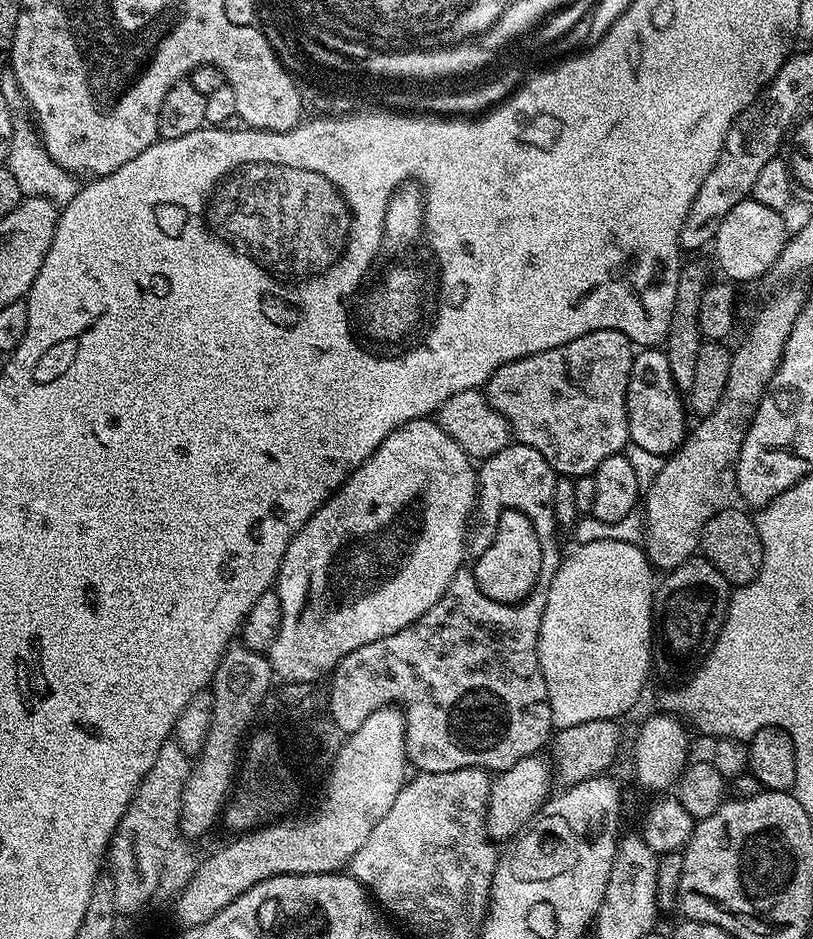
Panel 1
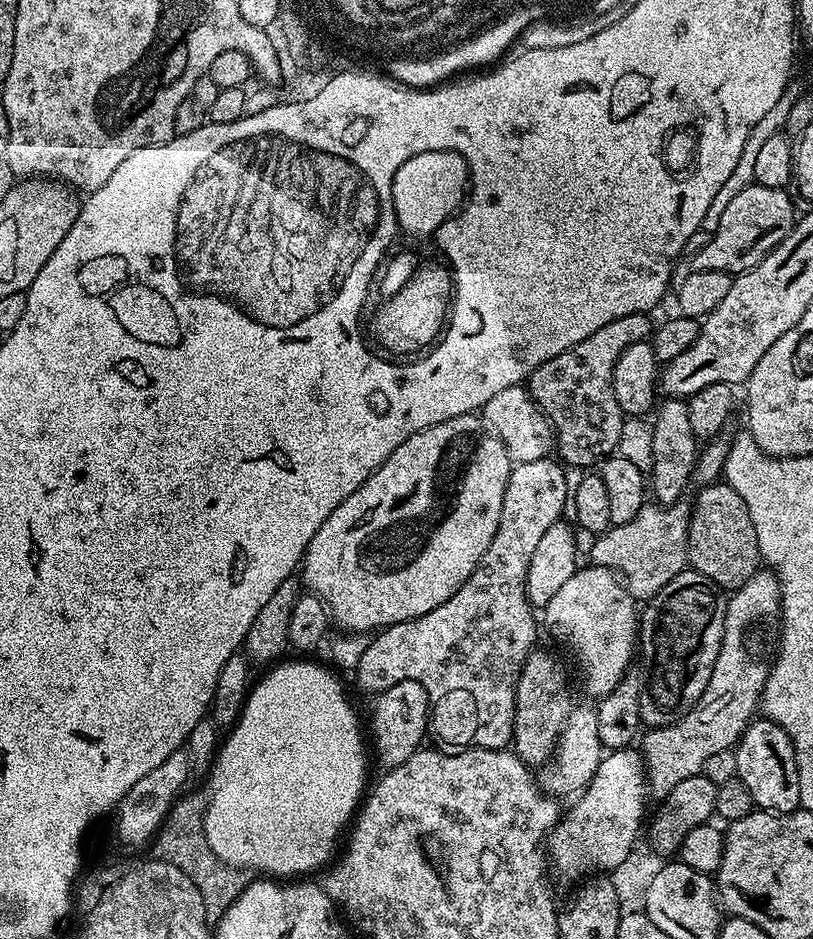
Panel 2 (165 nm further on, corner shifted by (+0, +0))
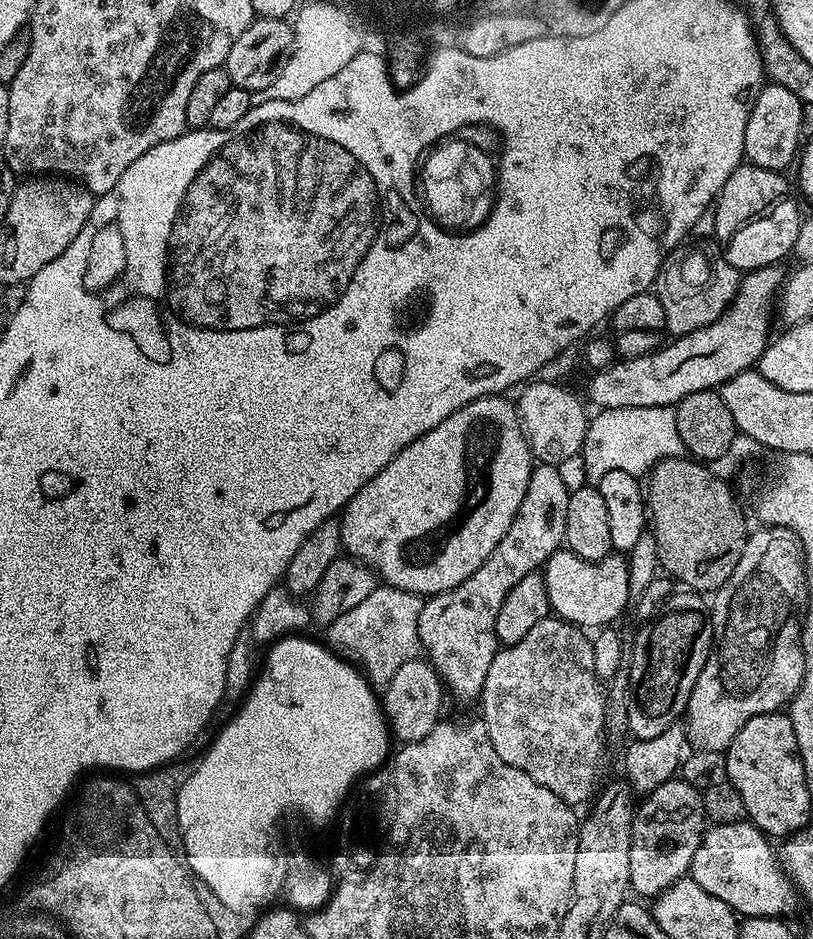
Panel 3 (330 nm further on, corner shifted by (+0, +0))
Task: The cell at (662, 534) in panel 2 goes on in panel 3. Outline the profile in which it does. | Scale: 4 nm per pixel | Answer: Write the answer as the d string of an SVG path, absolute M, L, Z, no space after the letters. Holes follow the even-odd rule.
M561 550L553 554L548 561L543 566L542 575L544 577L544 581L546 582L546 594L548 595L548 606L549 609L559 619L568 620L571 624L576 625L578 628L583 628L585 630L599 630L604 628L605 626L615 625L615 620L619 618L620 615L624 612L624 607L629 607L630 604L630 595L628 593L628 560L625 559L623 555L620 554L609 554L609 556L604 560L583 560L582 558L578 558L578 554L574 554L573 552L567 550Z

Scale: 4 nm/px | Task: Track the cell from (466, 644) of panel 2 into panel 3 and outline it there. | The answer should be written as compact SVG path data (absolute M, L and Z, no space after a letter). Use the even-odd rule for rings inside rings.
M537 463L530 474L530 486L526 486L526 498L522 498L510 530L494 546L490 558L466 582L454 586L454 590L423 601L418 617L420 647L445 689L458 699L475 701L484 688L486 670L490 670L490 662L494 662L498 651L494 622L498 622L498 610L506 602L506 594L526 574L543 569L546 561L561 551L566 534L568 494L557 465Z

